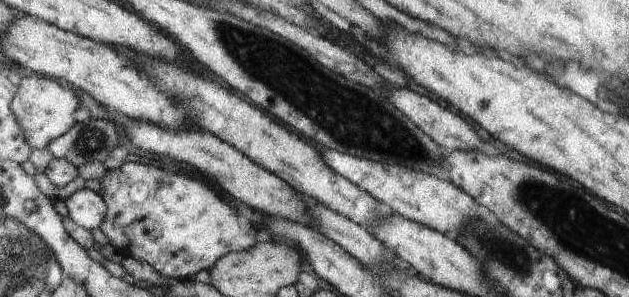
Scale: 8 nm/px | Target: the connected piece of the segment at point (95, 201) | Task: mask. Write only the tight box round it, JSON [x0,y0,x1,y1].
[67,188,108,229]

